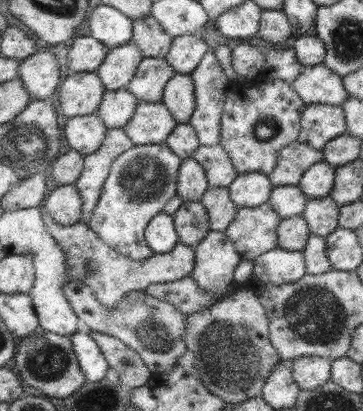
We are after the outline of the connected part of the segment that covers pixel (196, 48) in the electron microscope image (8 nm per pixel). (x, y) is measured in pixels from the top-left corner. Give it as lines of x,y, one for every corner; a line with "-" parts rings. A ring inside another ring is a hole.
202,33
180,35
174,38
174,46
165,58
177,73
192,74
209,50

